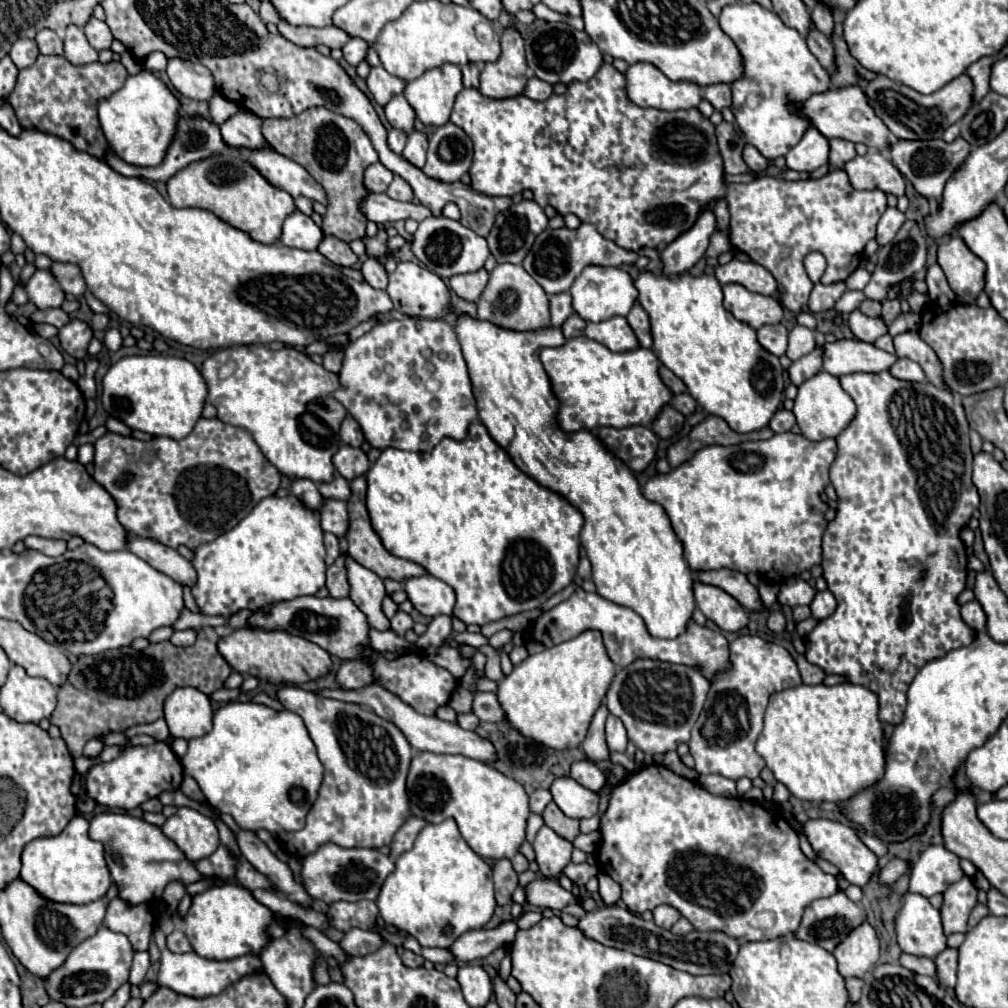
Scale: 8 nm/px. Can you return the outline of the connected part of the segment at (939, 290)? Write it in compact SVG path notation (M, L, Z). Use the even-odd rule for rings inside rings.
M932 265L932 267L928 269L926 285L928 285L928 297L930 297L936 305L940 305L940 307L944 307L944 305L948 305L948 303L952 303L952 301L956 299L956 295L954 295L954 291L950 289L950 285L948 285L948 281L946 281L946 275L942 273L940 265Z

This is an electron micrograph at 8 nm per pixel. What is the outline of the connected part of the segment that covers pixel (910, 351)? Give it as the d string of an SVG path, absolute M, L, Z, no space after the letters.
M902 333L894 337L894 347L896 347L896 355L898 357L906 357L912 359L916 363L920 363L920 367L924 369L928 381L936 387L946 387L944 377L942 377L942 361L938 359L938 355L934 353L934 349L930 345L926 345L918 333Z

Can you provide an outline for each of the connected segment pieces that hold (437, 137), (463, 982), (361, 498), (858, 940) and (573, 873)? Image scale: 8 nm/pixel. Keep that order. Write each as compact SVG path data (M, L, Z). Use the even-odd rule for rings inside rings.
M454 123L438 127L430 135L428 161L424 173L438 181L458 181L472 165L472 141Z
M464 965L456 975L464 999L472 1007L484 1007L492 995L492 981L480 965Z
M366 475L356 477L352 483L352 497L348 501L348 513L350 513L350 531L348 531L348 553L360 563L366 565L366 569L374 571L378 577L382 579L394 579L394 581L406 581L412 577L420 577L426 573L426 569L414 561L408 559L400 559L396 555L392 555L390 551L386 551L386 547L382 545L382 539L378 537L378 533L374 531L372 523L370 523L370 515L366 509Z
M870 923L860 925L846 941L842 941L842 945L838 945L838 949L834 949L832 955L836 957L838 971L844 979L864 977L864 973L870 971L870 967L874 967L880 957L876 931Z
M570 863L564 871L562 871L570 881L574 881L576 885L586 885L586 881L598 873L598 869L594 865L588 865L588 863L582 863L582 865L574 865Z

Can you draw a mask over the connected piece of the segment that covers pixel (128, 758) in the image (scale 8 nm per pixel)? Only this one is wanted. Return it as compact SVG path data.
M166 743L124 747L116 759L94 765L86 775L88 795L110 809L134 809L140 803L158 797L162 791L174 791L182 783L182 765L178 755Z

